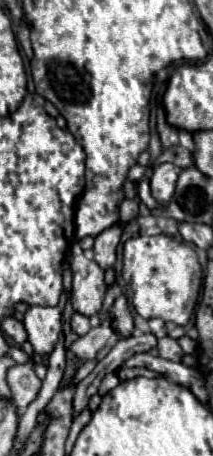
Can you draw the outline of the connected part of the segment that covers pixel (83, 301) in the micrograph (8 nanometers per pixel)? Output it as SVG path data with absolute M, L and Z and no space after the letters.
M89 262L85 272L73 274L73 288L71 288L71 304L75 312L83 316L99 314L103 306L107 286L103 280L103 270L97 262Z

